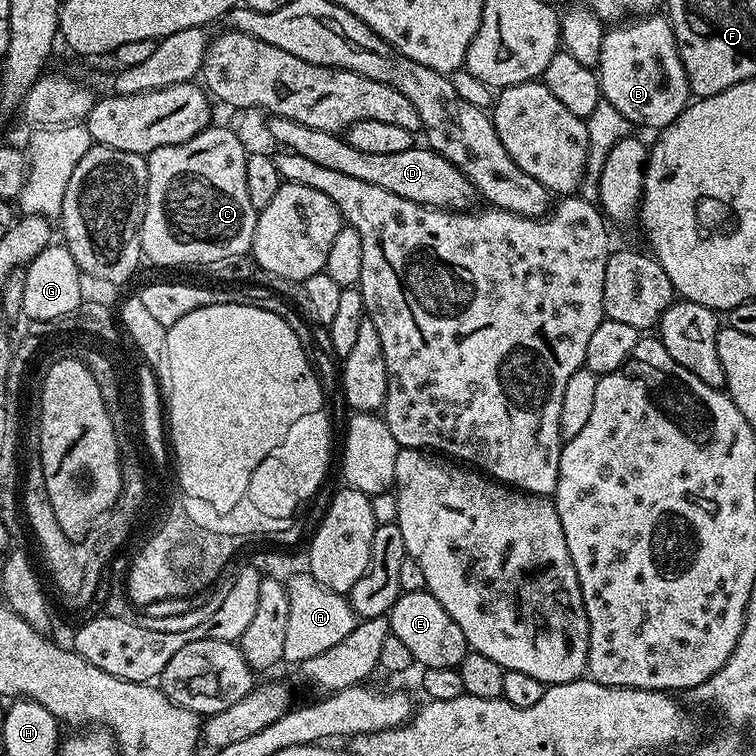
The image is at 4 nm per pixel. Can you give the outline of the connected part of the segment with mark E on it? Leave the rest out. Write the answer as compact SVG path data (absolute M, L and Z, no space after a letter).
M427 590L401 592L387 617L391 635L398 637L402 646L410 650L413 661L421 669L459 668L462 658L470 650L466 634L462 634L458 622L446 614L442 602L438 602L438 598L434 598Z

